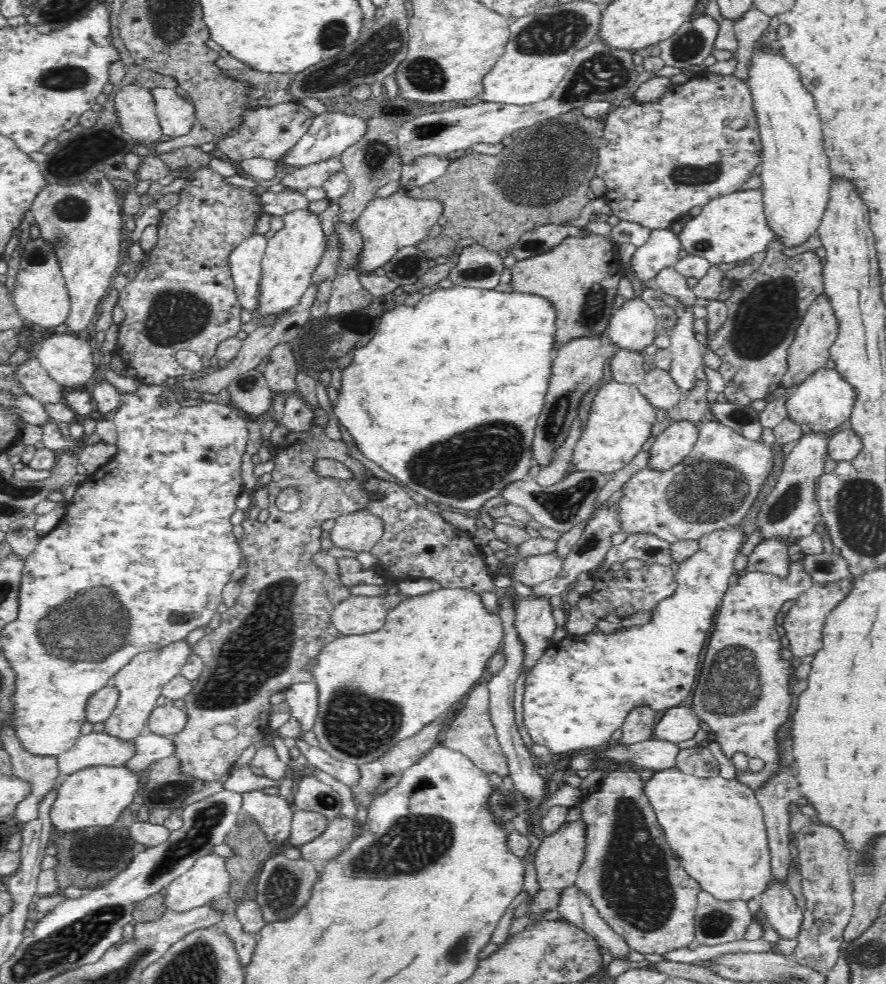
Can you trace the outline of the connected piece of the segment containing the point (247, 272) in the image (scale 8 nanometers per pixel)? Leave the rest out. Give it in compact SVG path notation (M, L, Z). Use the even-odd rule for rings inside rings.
M252 234L238 243L228 256L227 274L232 279L237 305L250 308L254 304L254 280L260 276L260 262L268 236Z

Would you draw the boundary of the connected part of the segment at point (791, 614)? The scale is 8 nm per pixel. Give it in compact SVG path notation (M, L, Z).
M843 579L832 583L812 584L809 589L800 593L794 601L792 608L788 608L782 614L780 626L782 626L782 636L788 640L786 646L790 654L795 656L795 661L799 662L804 656L814 654L821 647L821 628L823 627L827 614L850 592L852 583L850 579Z

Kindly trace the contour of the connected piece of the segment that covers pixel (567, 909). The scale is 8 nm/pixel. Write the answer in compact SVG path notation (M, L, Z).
M574 886L562 890L557 906L559 914L568 922L590 935L598 946L610 951L614 959L625 960L629 946L598 916L590 900Z

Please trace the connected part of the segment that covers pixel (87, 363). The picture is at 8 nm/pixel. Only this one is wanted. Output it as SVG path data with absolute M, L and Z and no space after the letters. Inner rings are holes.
M55 331L33 347L33 355L47 376L64 390L83 389L91 384L95 370L92 344L91 340L82 340L77 335Z

